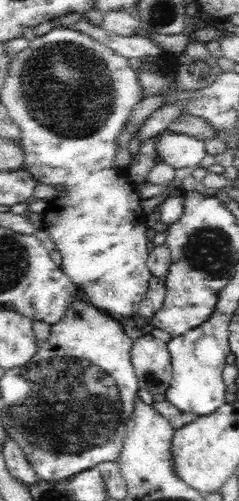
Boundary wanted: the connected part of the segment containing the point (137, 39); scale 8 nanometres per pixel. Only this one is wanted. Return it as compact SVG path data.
M81 18L70 30L79 32L81 35L91 37L96 42L103 44L104 47L113 50L119 54L129 58L160 57L165 50L157 46L157 43L143 36L116 36L108 34L102 26L91 25L85 18Z

